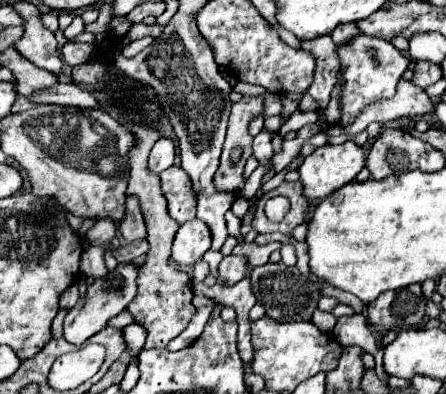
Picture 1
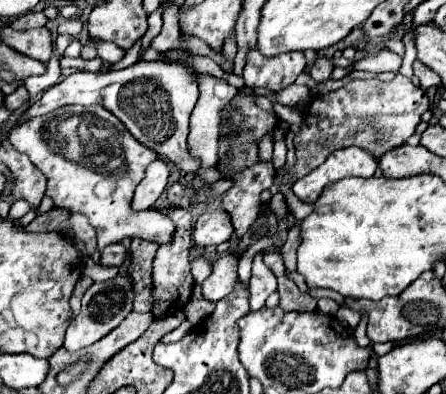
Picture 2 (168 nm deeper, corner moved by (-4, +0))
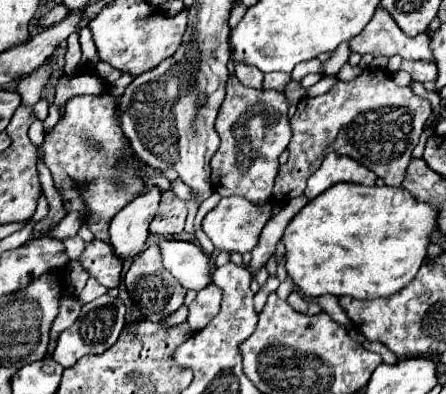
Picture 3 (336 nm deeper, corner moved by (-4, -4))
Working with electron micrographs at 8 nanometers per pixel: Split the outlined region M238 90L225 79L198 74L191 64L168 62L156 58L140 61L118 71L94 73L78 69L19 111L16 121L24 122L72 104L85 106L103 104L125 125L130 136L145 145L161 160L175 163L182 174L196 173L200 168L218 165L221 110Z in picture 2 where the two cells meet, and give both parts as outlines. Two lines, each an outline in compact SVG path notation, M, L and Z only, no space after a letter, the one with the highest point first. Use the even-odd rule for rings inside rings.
M159 58L135 62L118 71L94 73L87 69L78 69L53 87L46 88L41 96L19 111L17 117L21 117L16 121L24 122L72 104L85 108L103 104L125 125L138 144L145 145L145 148L153 151L161 160L175 163L183 175L193 174L201 168L201 161L193 157L188 146L190 118L200 94L198 85L198 73L191 64L168 62Z
M198 74L198 83L200 94L190 118L188 146L193 157L201 161L201 168L214 168L218 165L221 110L230 103L238 90L225 79L217 79L207 74Z

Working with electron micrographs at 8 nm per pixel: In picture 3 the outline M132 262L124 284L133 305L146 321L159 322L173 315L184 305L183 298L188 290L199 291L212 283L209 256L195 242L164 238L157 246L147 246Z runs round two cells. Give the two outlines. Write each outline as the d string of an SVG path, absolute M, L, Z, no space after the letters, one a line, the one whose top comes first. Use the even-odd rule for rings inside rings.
M164 238L157 243L165 269L187 290L199 291L212 283L209 256L195 242Z
M156 245L147 246L145 250L133 258L132 262L124 277L124 284L127 286L129 295L131 295L133 305L141 311L143 320L159 322L161 319L173 315L179 307L184 305L183 298L185 298L188 290L177 282L177 279L169 273L168 269L165 269Z

